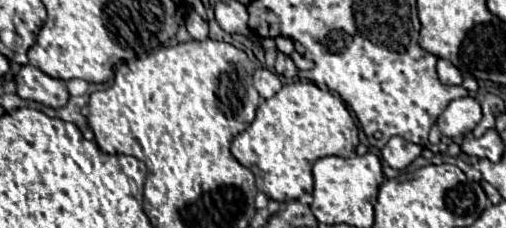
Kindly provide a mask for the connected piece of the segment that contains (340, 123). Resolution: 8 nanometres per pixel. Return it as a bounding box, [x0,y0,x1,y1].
[232,83,358,201]

